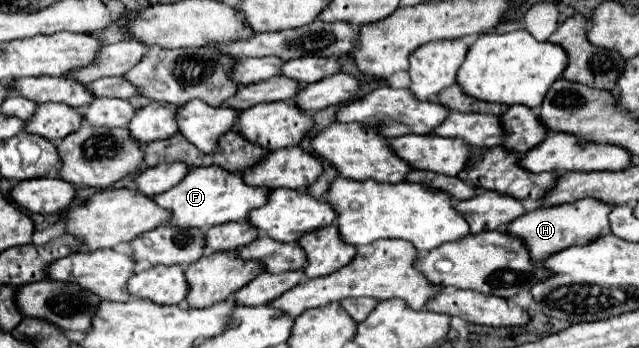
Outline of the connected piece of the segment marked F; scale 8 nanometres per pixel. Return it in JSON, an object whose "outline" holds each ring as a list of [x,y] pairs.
{"outline":[[[207,166],[207,168],[191,168],[187,176],[179,184],[175,184],[175,188],[155,194],[153,200],[161,208],[171,212],[167,226],[205,230],[225,222],[245,222],[253,208],[259,208],[267,202],[267,196],[269,196],[267,188],[247,186],[241,174],[227,172],[219,166]]]}

